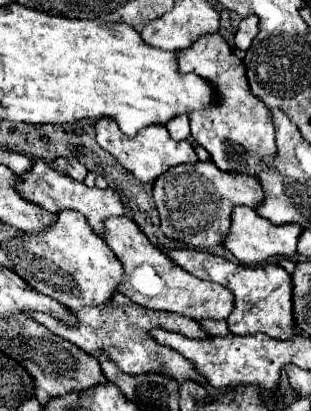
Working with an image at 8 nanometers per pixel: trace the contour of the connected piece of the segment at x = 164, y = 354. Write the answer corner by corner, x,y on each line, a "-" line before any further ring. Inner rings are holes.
115,294
109,306
87,306
85,310
71,310
73,316
77,318
77,322
73,326
67,326
61,320
55,320
53,316
41,314
41,312
29,312
27,316
33,318
39,324
45,324
45,328
65,340
69,340
71,344
79,346
85,352
95,352
95,350
103,350
123,372
127,374
143,374
143,372
161,372
167,376
173,376
177,382
185,382
185,380
205,380
195,368
193,364
185,362
185,358
181,358
181,354
177,354
171,348
165,348
161,344
157,344
151,336
149,330
151,328
165,328
169,332
179,332
183,336
189,338
207,338
207,334
201,330
201,326
185,316
179,314
169,314
169,312
155,312
155,310
147,310
143,306
137,306
135,302
131,302
127,296
123,294

